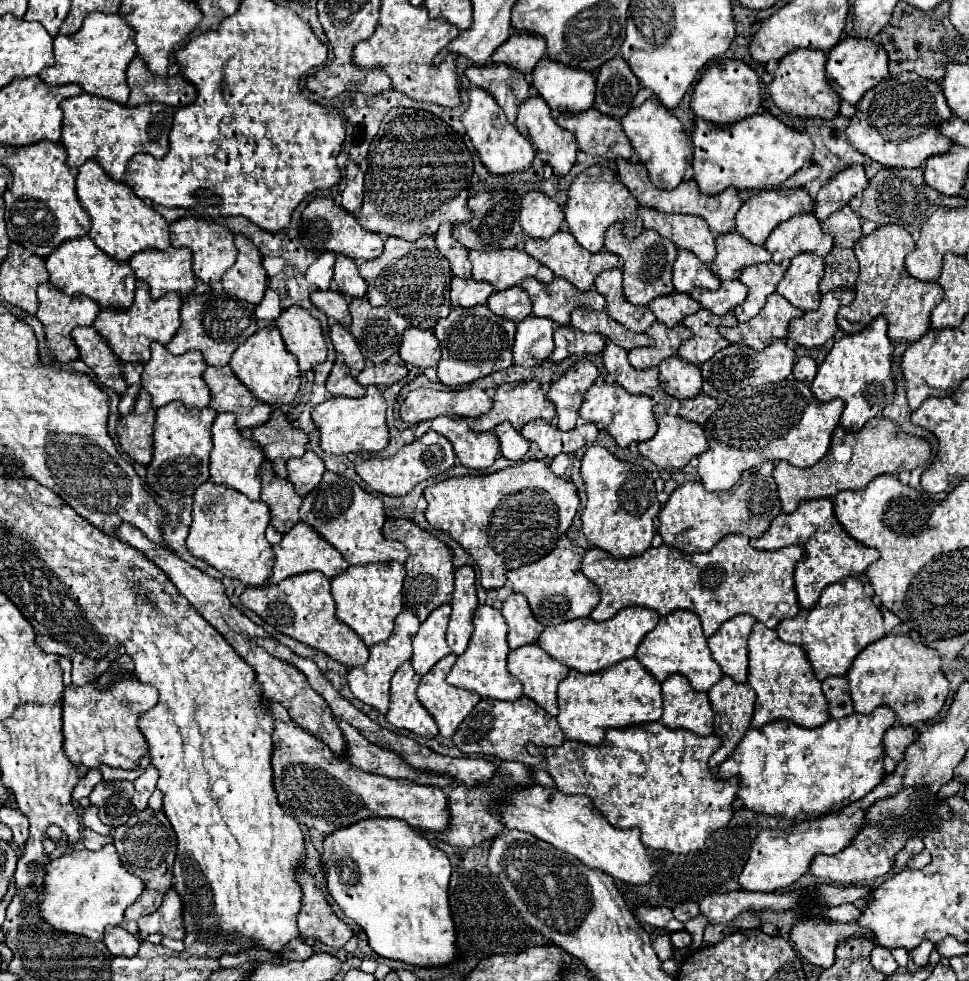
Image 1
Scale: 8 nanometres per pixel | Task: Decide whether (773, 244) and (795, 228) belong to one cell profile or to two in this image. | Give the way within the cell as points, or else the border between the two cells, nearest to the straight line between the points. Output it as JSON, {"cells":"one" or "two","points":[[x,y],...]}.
{"cells":"one","points":[[786,239]]}

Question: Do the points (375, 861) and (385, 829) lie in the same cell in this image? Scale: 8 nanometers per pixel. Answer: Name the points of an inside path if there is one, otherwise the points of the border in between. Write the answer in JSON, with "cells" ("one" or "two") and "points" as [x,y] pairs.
{"cells":"one","points":[[391,843]]}

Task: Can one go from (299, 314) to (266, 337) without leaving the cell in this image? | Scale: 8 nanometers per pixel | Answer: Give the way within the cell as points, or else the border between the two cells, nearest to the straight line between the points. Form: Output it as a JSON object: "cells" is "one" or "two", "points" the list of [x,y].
{"cells":"two","points":[[272,324],[281,333],[281,338],[283,339],[283,344],[285,344],[286,351],[288,353],[291,353],[297,359],[299,370],[303,374]]}

